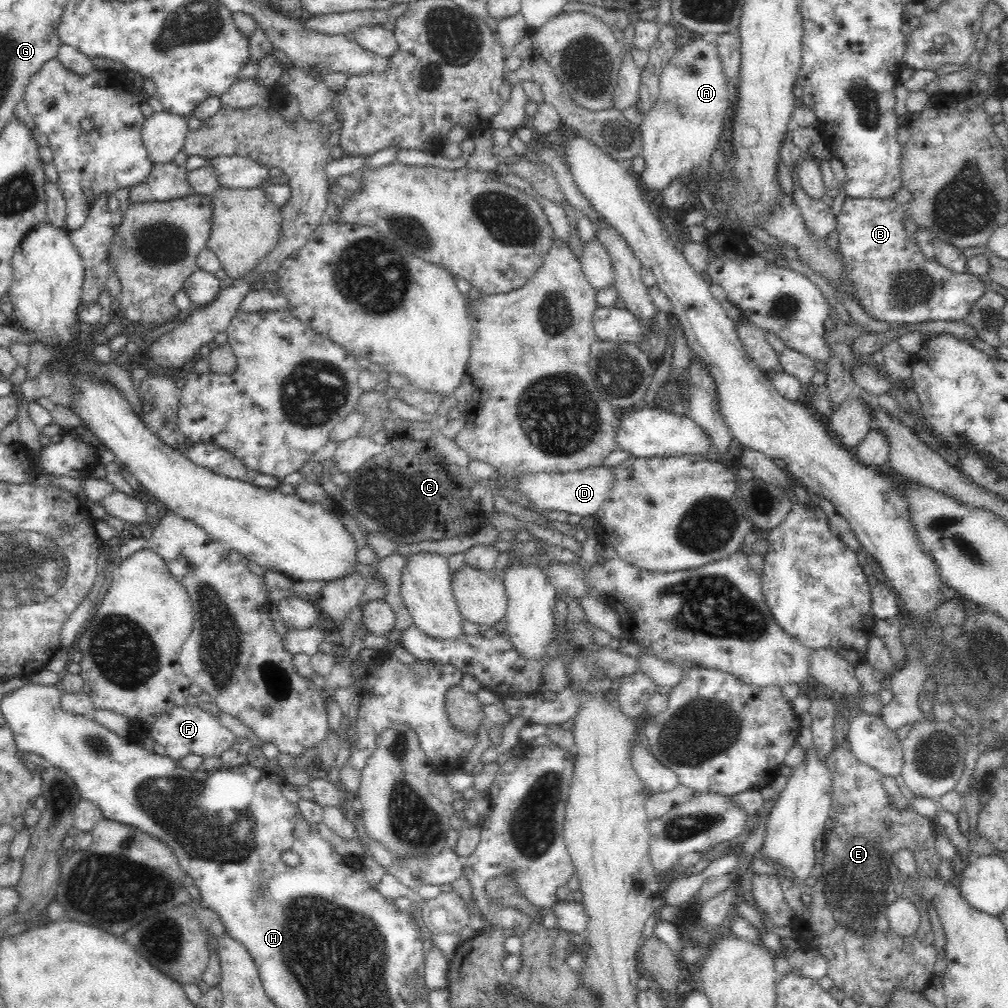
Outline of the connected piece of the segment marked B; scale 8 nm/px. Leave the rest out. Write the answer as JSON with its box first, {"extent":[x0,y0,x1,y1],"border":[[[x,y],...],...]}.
{"extent":[835,198,985,323],"border":[[[844,198],[836,216],[835,231],[838,232],[839,254],[849,279],[856,285],[860,305],[873,319],[888,323],[963,321],[972,306],[985,294],[985,280],[966,272],[954,273],[936,261],[926,260],[915,237],[904,229],[904,210],[902,203],[890,198]]]}

